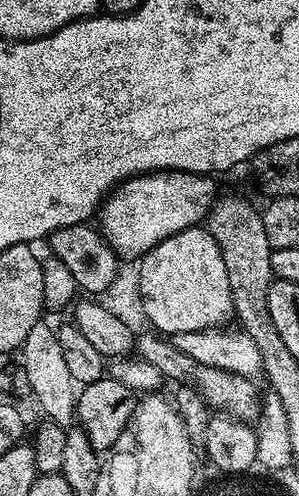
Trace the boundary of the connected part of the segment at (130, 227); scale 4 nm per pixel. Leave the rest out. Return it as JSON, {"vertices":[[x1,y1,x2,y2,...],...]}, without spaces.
{"vertices":[[162,169,158,173,141,173,138,177,123,181,105,197,103,205,98,210,99,228,121,258,139,259,154,247,158,247,158,243,162,243,162,239,170,239,170,235,174,235,178,231,195,229,207,218,213,203,218,200,216,181,217,178,212,175,187,173,173,169]]}

